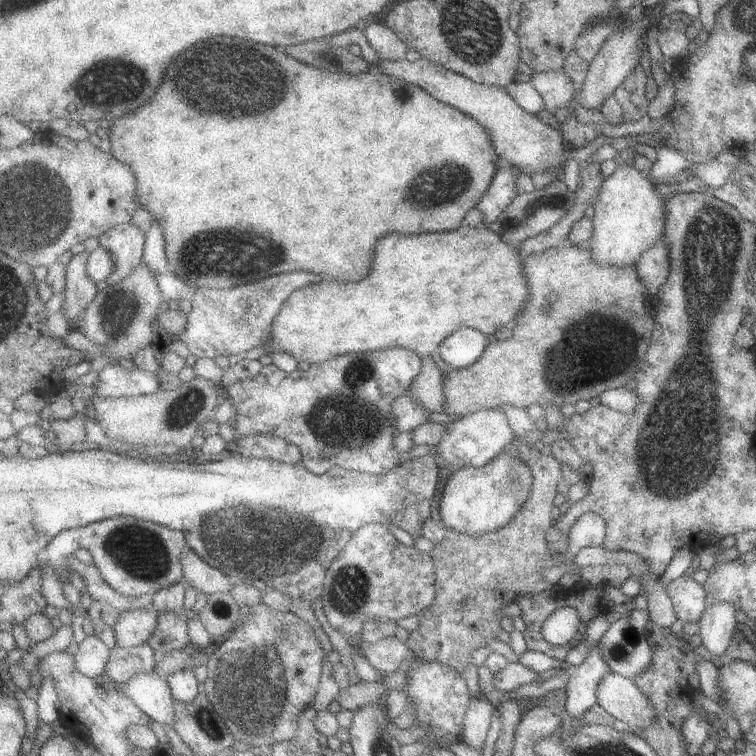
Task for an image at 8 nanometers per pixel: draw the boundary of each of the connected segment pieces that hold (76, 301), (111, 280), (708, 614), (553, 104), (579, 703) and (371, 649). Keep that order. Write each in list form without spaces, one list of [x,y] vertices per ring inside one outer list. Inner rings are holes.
[[[83,250],[71,258],[67,267],[68,283],[64,294],[66,298],[61,309],[64,310],[71,329],[73,329],[73,322],[91,304],[98,293],[96,282],[89,278],[86,271],[90,256],[89,251]]]
[[[125,223],[104,232],[99,238],[99,246],[112,253],[115,270],[105,281],[110,287],[115,286],[143,264],[145,232],[133,224]]]
[[[716,602],[702,610],[696,629],[701,643],[711,656],[726,661],[724,652],[731,642],[735,624],[735,609],[728,602]]]
[[[562,70],[533,73],[529,82],[539,93],[543,109],[549,114],[553,114],[553,111],[559,108],[568,107],[569,101],[574,98],[573,85]]]
[[[591,648],[588,656],[579,665],[568,665],[569,678],[564,687],[564,707],[572,719],[578,719],[596,703],[596,684],[606,673],[608,666],[600,657],[598,648]]]
[[[396,637],[377,638],[365,647],[364,656],[381,674],[395,672],[403,660],[408,659],[411,650],[406,641]]]

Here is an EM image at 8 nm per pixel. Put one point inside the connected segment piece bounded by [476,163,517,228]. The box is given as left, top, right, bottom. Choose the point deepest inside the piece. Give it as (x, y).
(503, 190)

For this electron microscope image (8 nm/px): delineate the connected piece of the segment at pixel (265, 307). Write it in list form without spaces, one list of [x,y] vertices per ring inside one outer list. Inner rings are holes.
[[[293,272],[271,276],[267,280],[238,286],[230,289],[199,289],[192,296],[193,306],[188,315],[183,332],[173,336],[173,341],[180,340],[189,348],[189,352],[198,359],[216,359],[238,354],[242,356],[255,346],[267,346],[270,343],[271,329],[289,296],[307,284],[315,284],[323,276],[309,272]]]

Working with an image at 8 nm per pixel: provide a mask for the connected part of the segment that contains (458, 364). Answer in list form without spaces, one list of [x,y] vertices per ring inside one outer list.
[[[467,327],[454,332],[437,350],[448,368],[461,369],[475,364],[489,346],[487,335]]]

